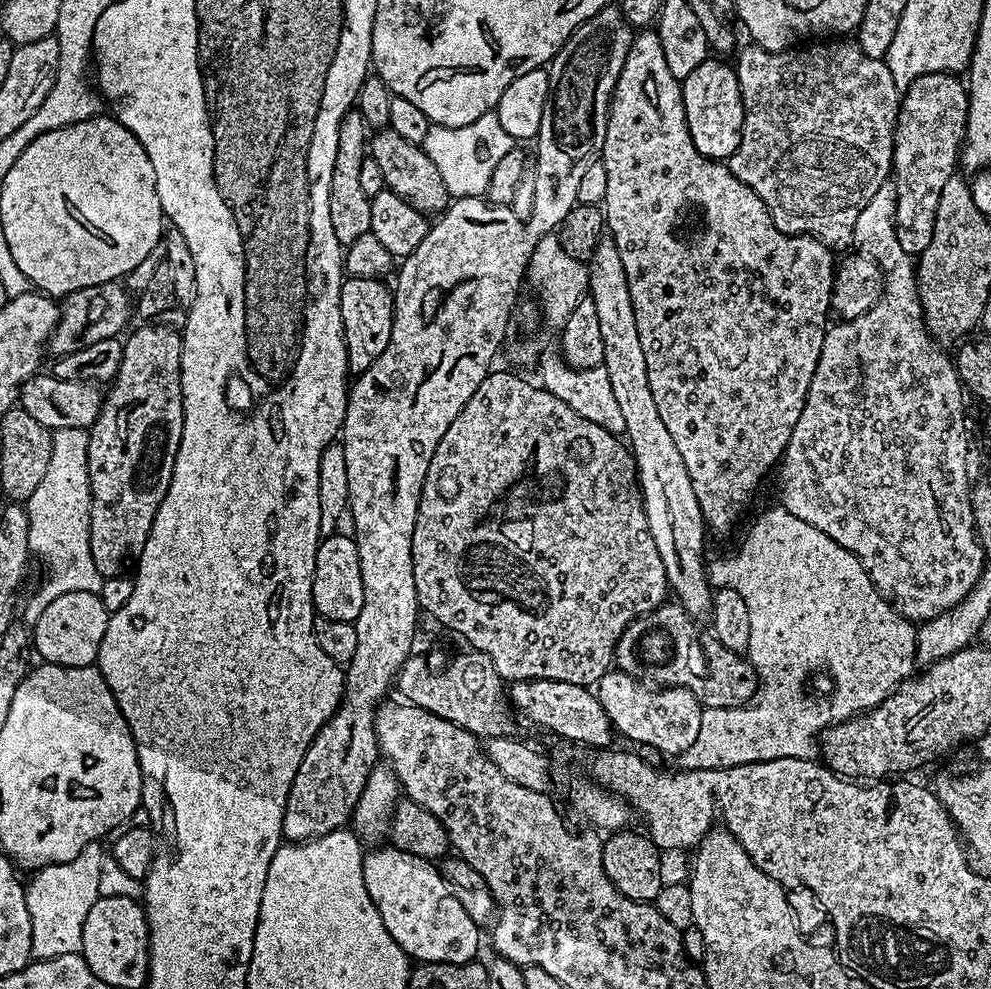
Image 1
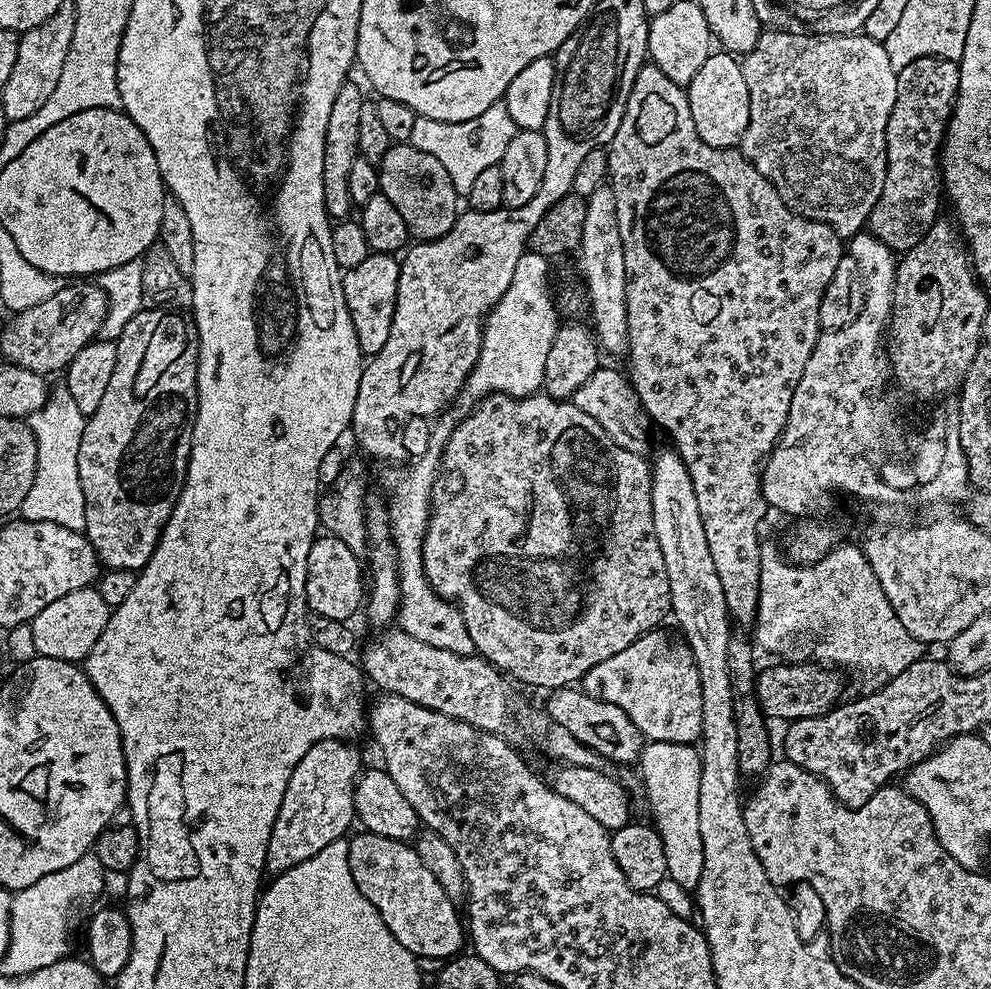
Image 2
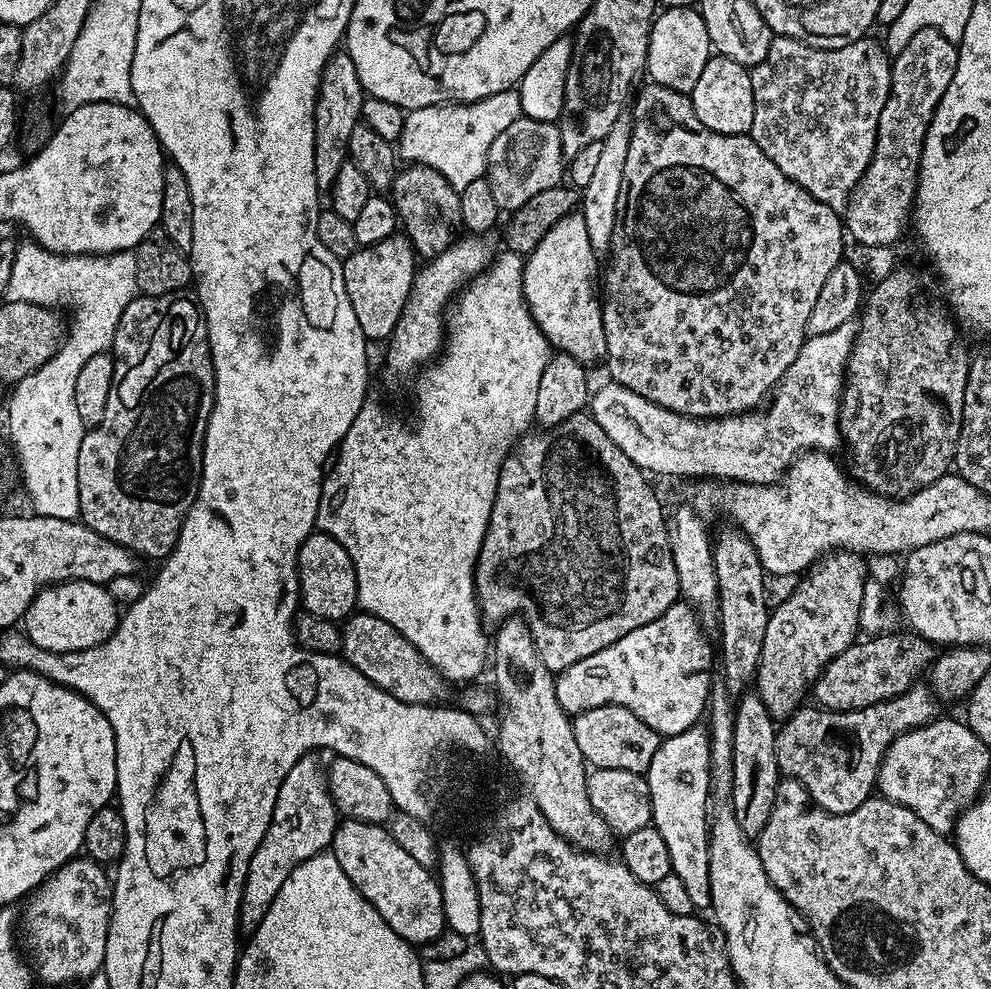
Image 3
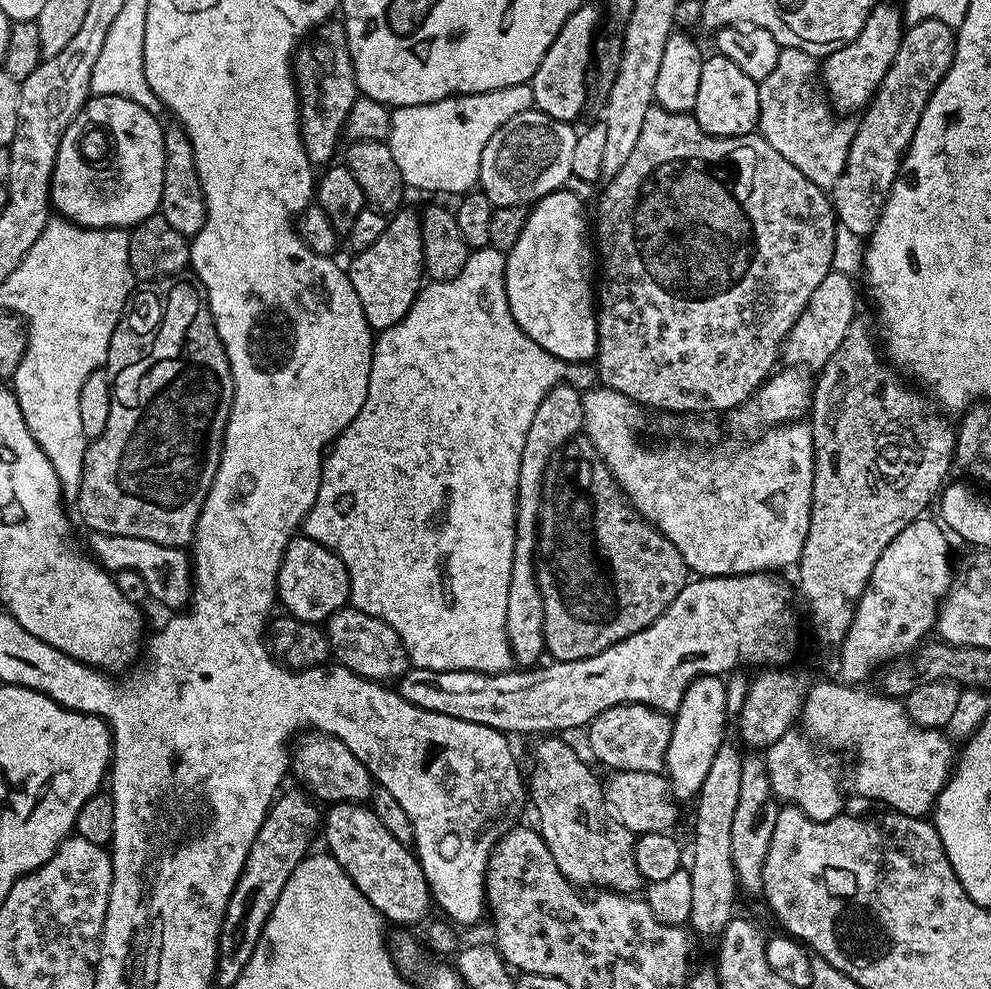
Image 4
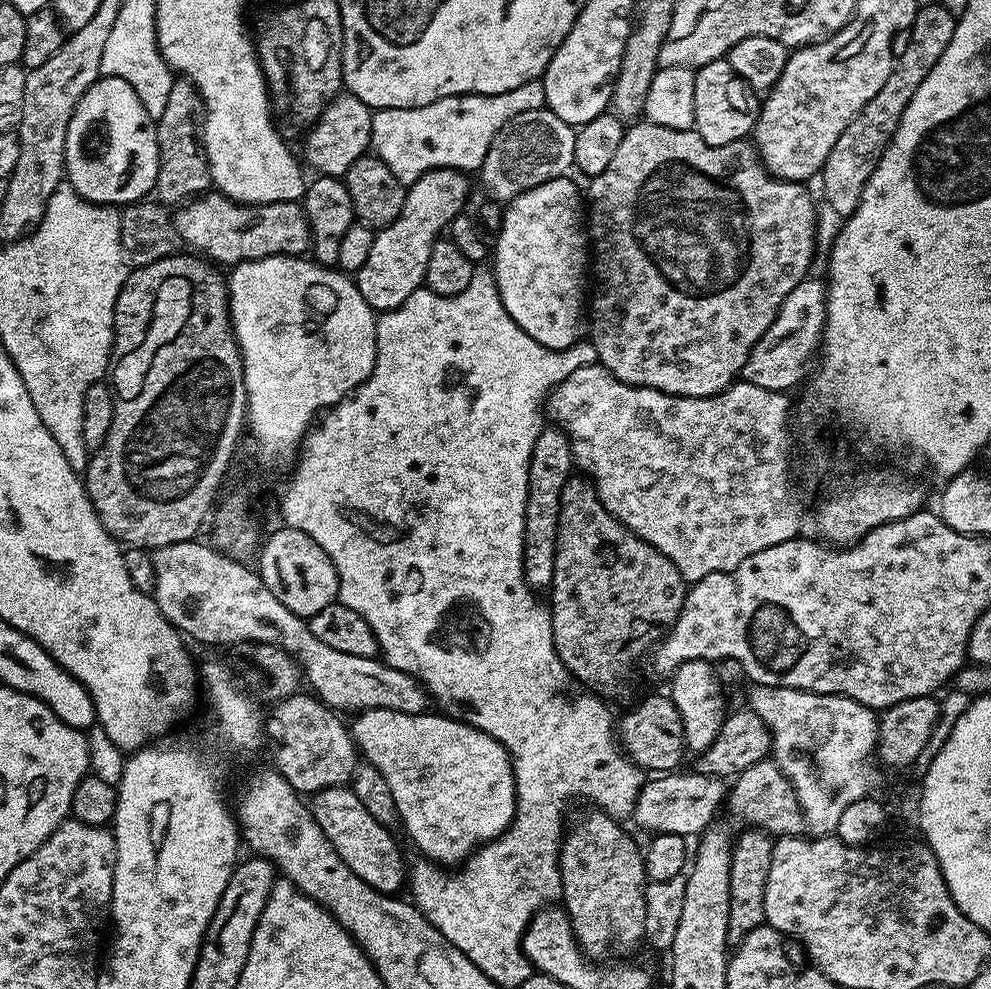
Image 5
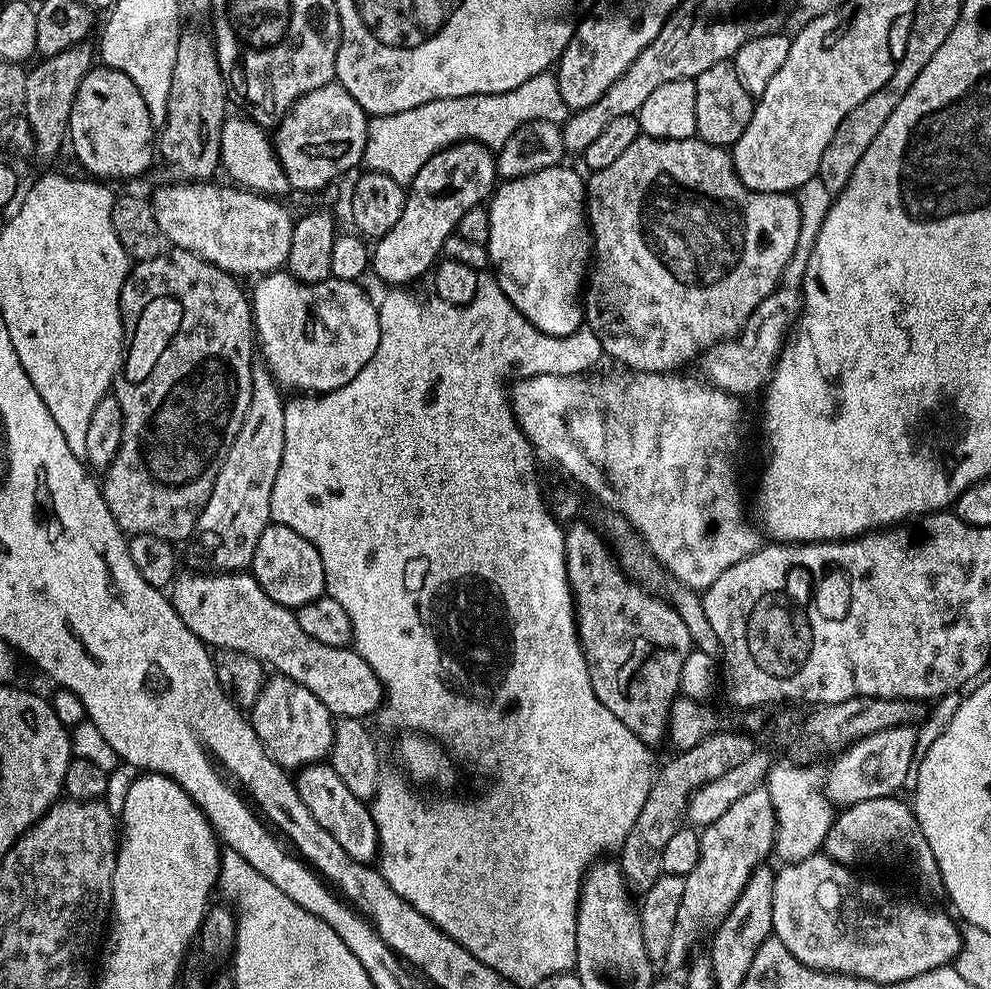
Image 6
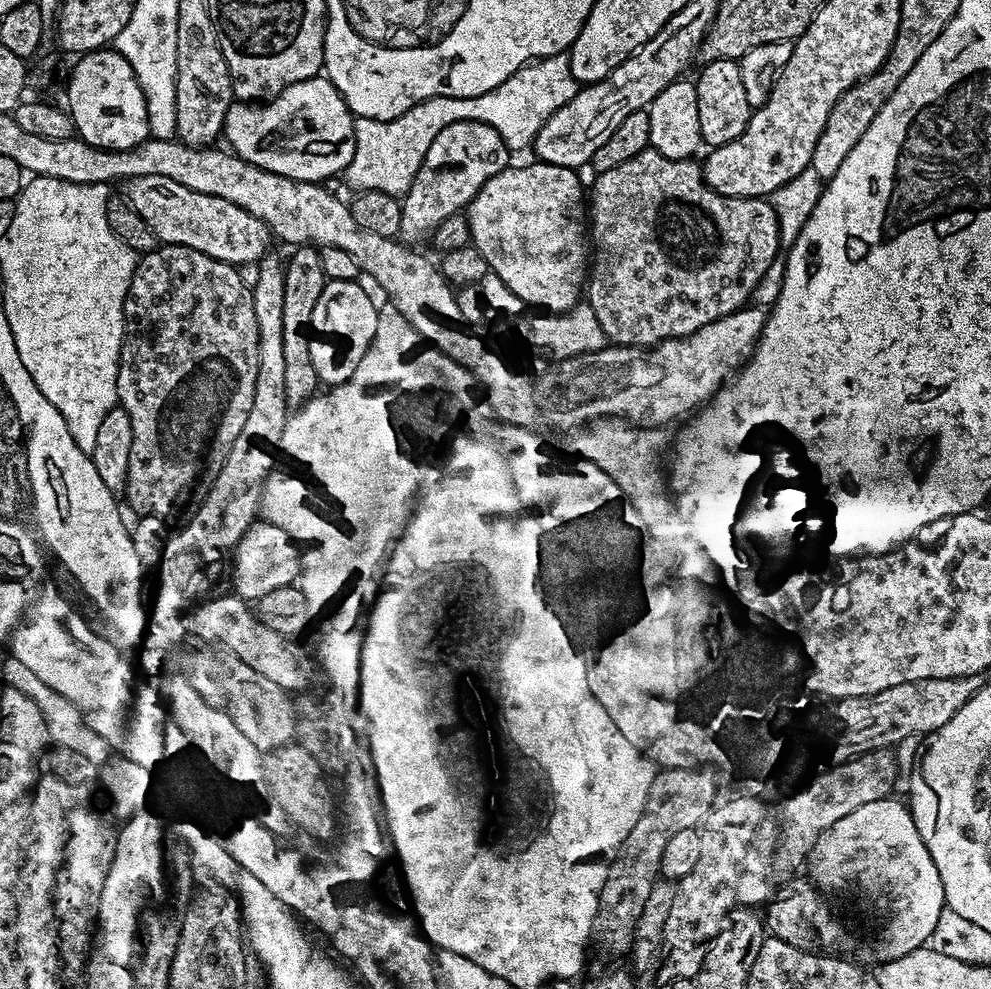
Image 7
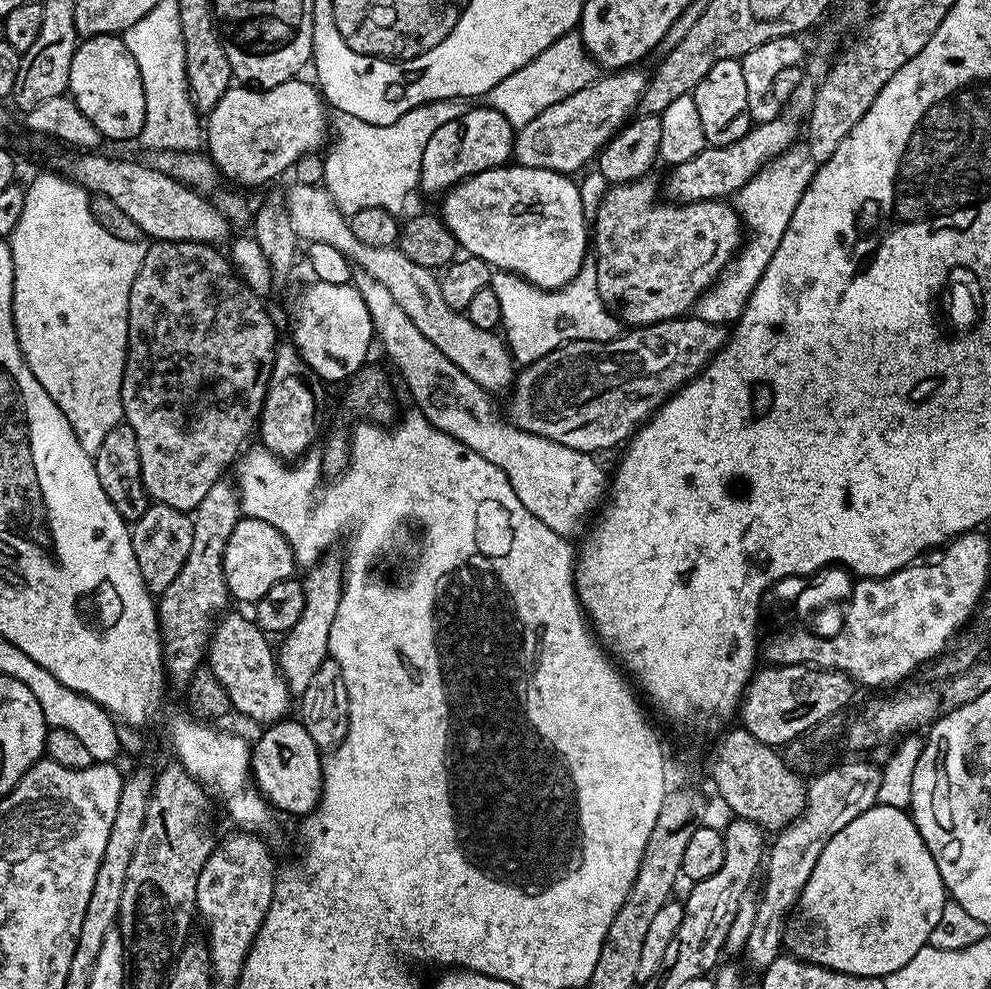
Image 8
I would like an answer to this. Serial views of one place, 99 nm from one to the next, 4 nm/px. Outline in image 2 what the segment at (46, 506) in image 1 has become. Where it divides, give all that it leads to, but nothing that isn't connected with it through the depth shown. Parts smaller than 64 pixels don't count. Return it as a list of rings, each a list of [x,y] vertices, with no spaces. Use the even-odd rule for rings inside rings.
[[[60,386],[49,395],[48,401],[33,416],[27,417],[34,438],[38,442],[38,466],[34,474],[34,486],[26,494],[19,515],[34,522],[56,522],[66,530],[83,532],[86,526],[86,506],[82,498],[82,482],[78,482],[78,446],[82,442],[82,430],[86,417],[78,410],[68,389]]]

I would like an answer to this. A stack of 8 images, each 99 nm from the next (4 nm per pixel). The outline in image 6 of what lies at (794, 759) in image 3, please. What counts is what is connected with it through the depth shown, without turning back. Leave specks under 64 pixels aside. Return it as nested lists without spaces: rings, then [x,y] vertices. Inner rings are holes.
[[[764,786],[750,790],[750,794],[742,794],[742,798],[731,804],[722,818],[718,818],[718,822],[702,829],[698,866],[684,877],[682,906],[678,906],[678,922],[674,922],[674,934],[670,934],[670,946],[663,959],[665,965],[683,969],[689,963],[694,952],[692,947],[699,942],[704,928],[715,930],[726,914],[730,914],[750,874],[767,861],[764,860],[767,856],[773,855],[775,840],[776,815]]]

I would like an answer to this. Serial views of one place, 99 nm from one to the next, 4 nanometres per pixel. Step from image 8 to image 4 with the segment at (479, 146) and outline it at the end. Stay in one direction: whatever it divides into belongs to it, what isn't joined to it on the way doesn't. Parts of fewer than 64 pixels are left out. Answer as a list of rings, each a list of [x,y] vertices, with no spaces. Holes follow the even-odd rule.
[[[401,210],[395,213],[389,219],[386,230],[382,230],[378,242],[351,258],[353,260],[346,264],[346,271],[354,294],[358,294],[358,302],[362,302],[368,327],[383,330],[394,326],[416,301],[416,293],[420,291],[425,275],[420,212]]]

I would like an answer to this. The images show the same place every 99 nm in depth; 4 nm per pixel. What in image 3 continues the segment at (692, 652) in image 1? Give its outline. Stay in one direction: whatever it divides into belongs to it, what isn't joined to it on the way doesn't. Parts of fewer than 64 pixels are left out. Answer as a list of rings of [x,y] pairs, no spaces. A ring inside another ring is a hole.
[[[913,632],[898,634],[878,634],[868,640],[858,640],[852,644],[842,654],[834,658],[822,670],[822,674],[816,679],[814,685],[815,703],[819,707],[830,712],[853,712],[855,709],[864,709],[866,706],[876,705],[878,702],[888,701],[890,698],[901,696],[906,690],[913,687],[921,676],[931,667],[931,664],[938,656],[937,647],[928,640],[917,636]]]

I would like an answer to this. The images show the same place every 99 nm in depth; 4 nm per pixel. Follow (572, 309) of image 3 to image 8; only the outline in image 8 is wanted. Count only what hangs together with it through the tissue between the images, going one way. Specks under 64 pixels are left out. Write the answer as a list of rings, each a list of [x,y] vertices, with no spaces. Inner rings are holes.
[[[513,163],[511,166],[501,166],[499,168],[491,168],[485,172],[479,172],[473,176],[465,178],[460,184],[455,184],[453,188],[449,188],[444,200],[444,212],[442,211],[442,219],[446,222],[446,226],[454,234],[457,245],[467,255],[477,256],[491,264],[493,269],[501,272],[512,272],[516,276],[521,276],[524,280],[532,283],[534,288],[543,288],[551,290],[553,288],[564,288],[569,282],[576,279],[576,275],[580,273],[580,269],[585,267],[586,260],[584,255],[590,252],[590,220],[584,217],[584,200],[580,197],[580,188],[575,184],[571,175],[563,172],[555,172],[554,170],[546,170],[545,168],[526,168],[522,164]]]

